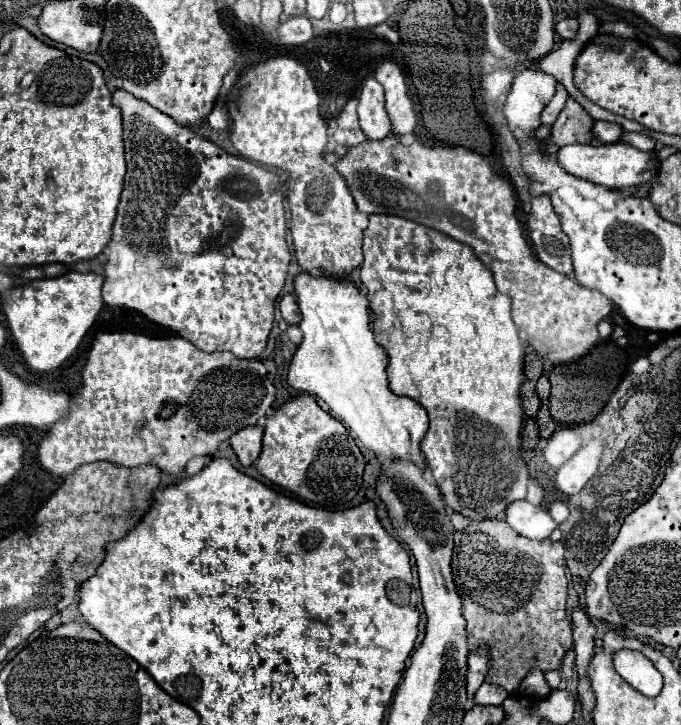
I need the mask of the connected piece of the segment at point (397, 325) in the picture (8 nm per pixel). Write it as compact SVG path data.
M372 215L370 223L364 231L364 263L362 263L362 283L368 291L370 309L376 315L374 331L376 339L380 339L380 345L388 351L390 367L388 367L388 381L396 395L406 395L418 401L422 407L426 407L430 417L430 429L422 441L422 453L428 461L428 469L432 471L432 477L436 479L440 491L444 493L446 503L458 511L460 515L468 517L470 521L482 521L482 519L496 519L504 513L504 507L510 501L524 499L526 497L526 481L528 481L528 469L520 457L520 425L522 425L522 407L520 407L520 385L524 381L524 345L518 337L518 329L510 317L510 299L506 295L500 295L492 273L484 267L484 263L476 257L474 249L436 231L428 229L416 221L404 219L404 217L392 217L392 215Z

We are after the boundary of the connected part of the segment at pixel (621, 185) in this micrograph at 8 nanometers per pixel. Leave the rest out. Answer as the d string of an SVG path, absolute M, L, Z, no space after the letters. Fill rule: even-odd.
M620 141L610 145L590 145L590 143L566 145L566 147L560 147L556 161L566 173L608 189L626 189L626 187L648 183L658 173L658 165L660 165L654 151L652 153L636 151L634 147L628 147L626 143L620 143Z

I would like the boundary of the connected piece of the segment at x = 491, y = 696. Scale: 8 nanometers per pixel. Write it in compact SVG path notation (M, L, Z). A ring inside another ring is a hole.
M485 682L476 692L473 702L474 704L501 705L508 696L508 693L503 689L498 689Z

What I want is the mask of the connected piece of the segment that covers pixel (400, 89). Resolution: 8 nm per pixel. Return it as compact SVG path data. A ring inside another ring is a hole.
M384 61L374 77L386 91L386 111L392 121L392 131L396 135L412 133L416 127L413 101L408 95L404 74L396 63Z

